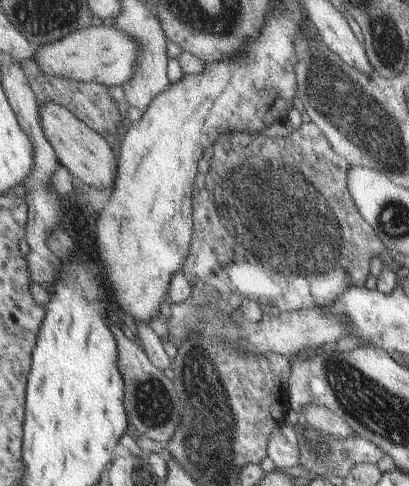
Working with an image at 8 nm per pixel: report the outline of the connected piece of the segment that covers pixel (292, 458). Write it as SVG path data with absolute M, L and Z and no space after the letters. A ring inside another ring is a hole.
M277 426L268 438L267 456L276 468L293 468L298 464L298 440L294 427Z

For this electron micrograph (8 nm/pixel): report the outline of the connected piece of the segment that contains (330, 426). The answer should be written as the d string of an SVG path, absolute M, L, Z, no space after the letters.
M307 403L300 408L298 414L305 424L311 425L323 434L334 436L336 439L356 436L356 433L347 426L342 418L336 417L325 406Z

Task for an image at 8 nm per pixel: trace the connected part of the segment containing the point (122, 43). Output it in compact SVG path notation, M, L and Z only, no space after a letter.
M85 26L73 30L58 41L39 45L33 57L38 69L52 77L63 77L80 83L97 83L105 88L122 85L132 77L132 66L138 47L113 26Z

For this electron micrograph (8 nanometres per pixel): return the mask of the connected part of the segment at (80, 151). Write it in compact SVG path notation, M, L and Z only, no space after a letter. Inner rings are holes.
M43 101L37 103L37 106L42 135L49 141L60 165L65 166L74 180L79 179L87 186L110 190L115 176L115 160L113 160L111 148L103 142L103 138L95 132L91 134L91 130L83 121L79 122L69 109L65 110L59 103Z

